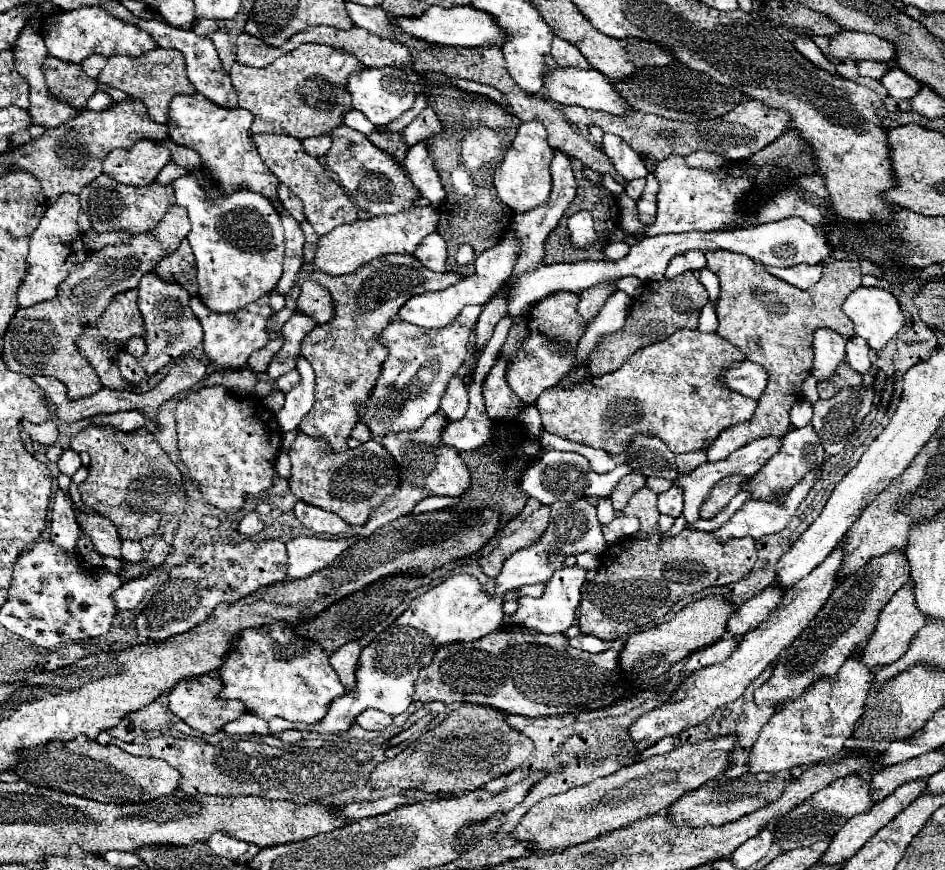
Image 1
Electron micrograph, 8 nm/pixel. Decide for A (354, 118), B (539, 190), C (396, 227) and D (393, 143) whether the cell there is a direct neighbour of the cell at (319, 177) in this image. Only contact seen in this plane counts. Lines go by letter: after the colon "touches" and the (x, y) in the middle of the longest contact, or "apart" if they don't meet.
A: apart
B: apart
C: touches (338, 226)
D: apart

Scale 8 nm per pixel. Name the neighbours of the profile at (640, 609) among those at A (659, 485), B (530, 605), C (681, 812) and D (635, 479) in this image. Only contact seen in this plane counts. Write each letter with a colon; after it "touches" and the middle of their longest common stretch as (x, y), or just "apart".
A: touches (651, 490)
B: touches (580, 599)
C: apart
D: touches (631, 497)

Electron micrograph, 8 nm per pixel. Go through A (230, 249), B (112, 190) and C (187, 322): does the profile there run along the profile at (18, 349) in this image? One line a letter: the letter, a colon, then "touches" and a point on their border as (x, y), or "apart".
A: touches (187, 216)
B: touches (156, 224)
C: touches (142, 276)

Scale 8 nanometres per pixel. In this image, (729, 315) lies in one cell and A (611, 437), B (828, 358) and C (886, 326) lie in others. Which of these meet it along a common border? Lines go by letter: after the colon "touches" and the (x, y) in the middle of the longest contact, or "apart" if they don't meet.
A: touches (734, 424)
B: touches (812, 341)
C: touches (846, 314)

